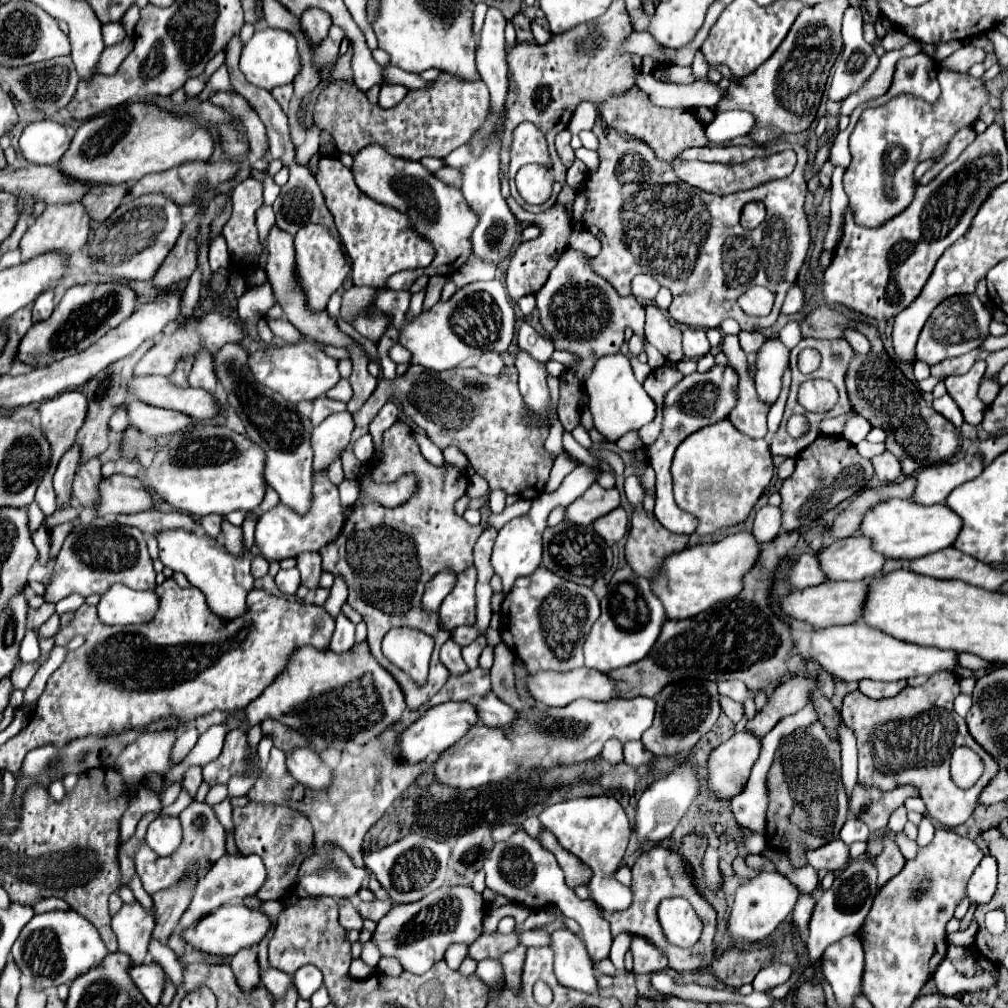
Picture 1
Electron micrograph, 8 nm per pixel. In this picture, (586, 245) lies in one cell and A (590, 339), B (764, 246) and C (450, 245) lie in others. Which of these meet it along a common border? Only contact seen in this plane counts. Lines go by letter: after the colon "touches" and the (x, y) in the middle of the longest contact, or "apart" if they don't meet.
A: touches (578, 250)
B: touches (594, 236)
C: apart

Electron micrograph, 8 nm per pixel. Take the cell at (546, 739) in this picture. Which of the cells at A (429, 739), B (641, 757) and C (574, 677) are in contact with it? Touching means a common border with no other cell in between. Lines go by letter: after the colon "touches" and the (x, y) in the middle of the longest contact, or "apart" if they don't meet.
A: touches (458, 740)
B: touches (631, 740)
C: touches (576, 699)

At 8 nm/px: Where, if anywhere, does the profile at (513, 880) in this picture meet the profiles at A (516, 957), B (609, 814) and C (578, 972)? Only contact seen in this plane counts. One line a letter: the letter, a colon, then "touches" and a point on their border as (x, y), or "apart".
A: apart
B: touches (594, 901)
C: touches (586, 948)

